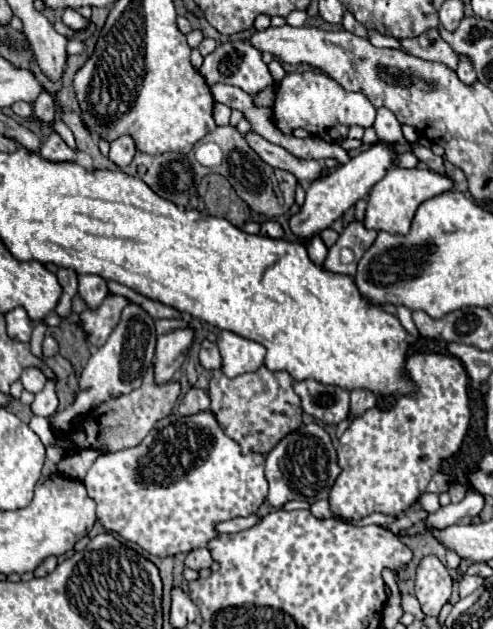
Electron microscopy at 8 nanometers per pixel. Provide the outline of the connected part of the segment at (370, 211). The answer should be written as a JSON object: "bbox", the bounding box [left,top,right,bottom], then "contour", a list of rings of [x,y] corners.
{"bbox":[364,166,454,234],"contour":[[[392,166],[386,172],[386,176],[382,180],[378,180],[378,184],[374,184],[374,188],[370,190],[364,226],[370,228],[370,230],[376,230],[376,232],[384,230],[388,234],[408,234],[416,208],[422,202],[426,202],[426,200],[430,200],[430,198],[434,198],[442,192],[448,192],[452,186],[454,186],[454,182],[446,174],[440,174],[440,172],[434,172],[434,170],[428,170],[428,168],[398,168],[398,166]]]}

